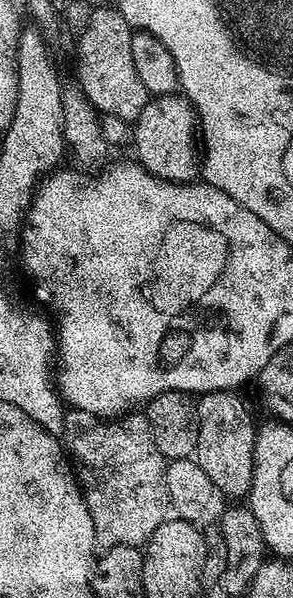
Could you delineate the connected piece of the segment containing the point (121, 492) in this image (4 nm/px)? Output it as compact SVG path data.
M69 410L66 413L66 416L65 413L63 416L63 447L77 474L81 493L85 496L97 544L102 549L115 546L136 548L148 544L151 534L155 534L155 530L171 512L167 492L167 461L159 446L155 446L148 415L134 410L124 416L106 419L104 422L81 424L82 413L76 410Z

